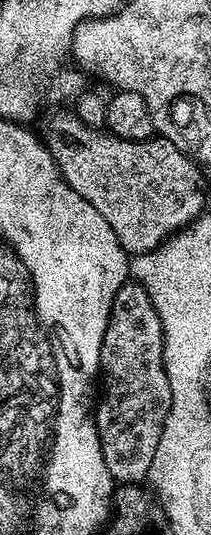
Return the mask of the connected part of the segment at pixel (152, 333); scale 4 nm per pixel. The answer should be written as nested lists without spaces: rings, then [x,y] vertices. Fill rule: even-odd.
[[[126,281],[115,292],[101,345],[99,374],[102,379],[105,377],[105,391],[100,391],[95,417],[103,460],[118,483],[144,483],[171,408],[171,384],[163,360],[161,321],[151,296],[138,282]]]

